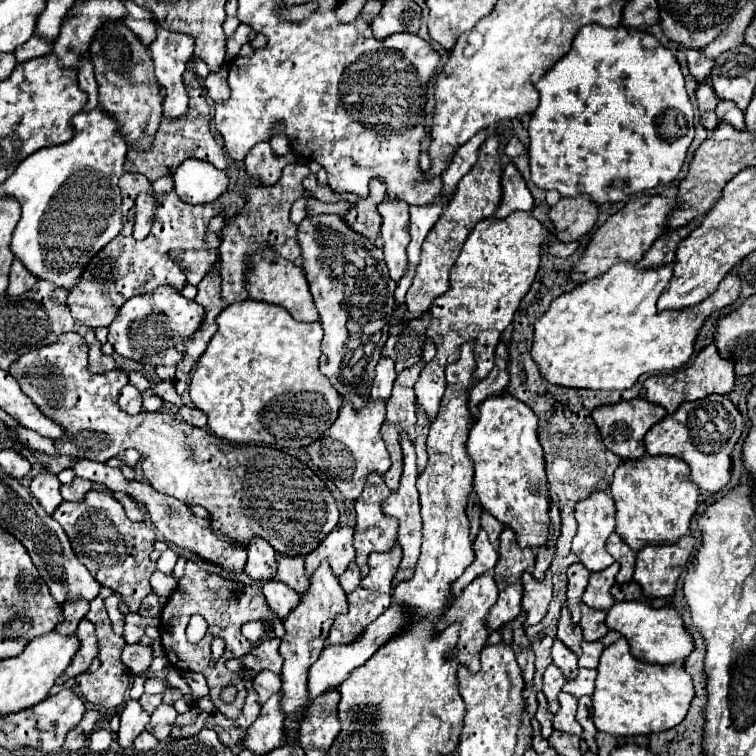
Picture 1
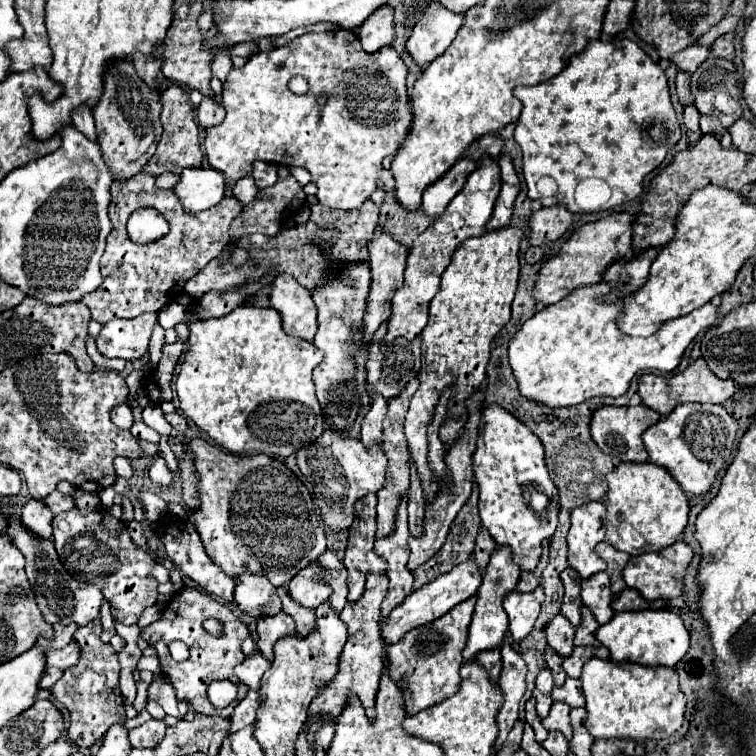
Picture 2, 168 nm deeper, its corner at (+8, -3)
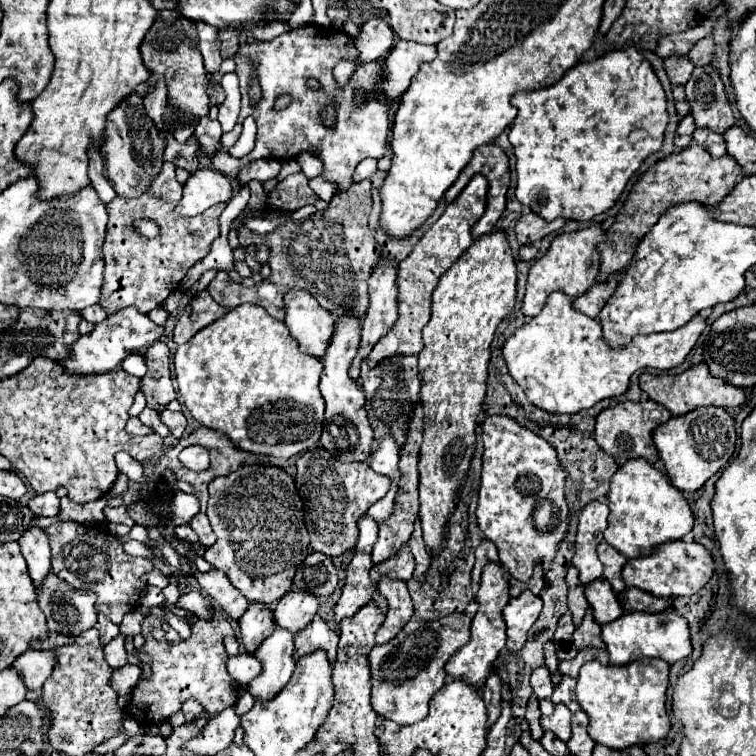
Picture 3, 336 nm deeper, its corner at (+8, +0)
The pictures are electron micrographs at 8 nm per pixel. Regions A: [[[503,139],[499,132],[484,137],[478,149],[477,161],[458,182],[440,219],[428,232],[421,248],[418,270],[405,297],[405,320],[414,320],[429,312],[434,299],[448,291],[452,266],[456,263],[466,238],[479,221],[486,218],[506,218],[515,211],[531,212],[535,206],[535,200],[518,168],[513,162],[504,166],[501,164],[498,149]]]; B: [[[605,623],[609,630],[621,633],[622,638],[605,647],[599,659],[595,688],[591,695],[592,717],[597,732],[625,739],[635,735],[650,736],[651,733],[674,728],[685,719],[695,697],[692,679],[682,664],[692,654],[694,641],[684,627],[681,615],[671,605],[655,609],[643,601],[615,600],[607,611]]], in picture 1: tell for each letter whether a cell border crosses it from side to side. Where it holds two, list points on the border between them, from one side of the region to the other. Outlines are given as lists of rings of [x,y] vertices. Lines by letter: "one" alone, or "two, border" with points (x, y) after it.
A: two, border (503, 166), (500, 178), (500, 197), (493, 217)
B: two, border (622, 635), (627, 641), (630, 651), (637, 658), (645, 662), (662, 664), (681, 663)

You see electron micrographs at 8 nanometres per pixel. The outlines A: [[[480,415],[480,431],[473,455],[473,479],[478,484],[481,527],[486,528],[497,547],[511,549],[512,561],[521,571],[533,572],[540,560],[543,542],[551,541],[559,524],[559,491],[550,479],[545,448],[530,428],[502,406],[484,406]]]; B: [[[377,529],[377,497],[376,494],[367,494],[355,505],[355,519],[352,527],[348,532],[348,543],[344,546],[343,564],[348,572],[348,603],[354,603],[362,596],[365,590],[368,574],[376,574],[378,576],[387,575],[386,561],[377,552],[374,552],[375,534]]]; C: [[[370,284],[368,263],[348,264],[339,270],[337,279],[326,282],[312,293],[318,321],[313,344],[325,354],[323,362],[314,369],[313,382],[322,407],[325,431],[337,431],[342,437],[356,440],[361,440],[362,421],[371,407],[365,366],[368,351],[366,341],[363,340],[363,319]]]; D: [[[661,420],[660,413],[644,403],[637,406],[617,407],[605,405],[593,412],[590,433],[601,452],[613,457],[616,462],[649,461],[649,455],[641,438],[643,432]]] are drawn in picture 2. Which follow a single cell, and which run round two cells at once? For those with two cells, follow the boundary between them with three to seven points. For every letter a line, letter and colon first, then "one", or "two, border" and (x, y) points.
A: one
B: one
C: one
D: one

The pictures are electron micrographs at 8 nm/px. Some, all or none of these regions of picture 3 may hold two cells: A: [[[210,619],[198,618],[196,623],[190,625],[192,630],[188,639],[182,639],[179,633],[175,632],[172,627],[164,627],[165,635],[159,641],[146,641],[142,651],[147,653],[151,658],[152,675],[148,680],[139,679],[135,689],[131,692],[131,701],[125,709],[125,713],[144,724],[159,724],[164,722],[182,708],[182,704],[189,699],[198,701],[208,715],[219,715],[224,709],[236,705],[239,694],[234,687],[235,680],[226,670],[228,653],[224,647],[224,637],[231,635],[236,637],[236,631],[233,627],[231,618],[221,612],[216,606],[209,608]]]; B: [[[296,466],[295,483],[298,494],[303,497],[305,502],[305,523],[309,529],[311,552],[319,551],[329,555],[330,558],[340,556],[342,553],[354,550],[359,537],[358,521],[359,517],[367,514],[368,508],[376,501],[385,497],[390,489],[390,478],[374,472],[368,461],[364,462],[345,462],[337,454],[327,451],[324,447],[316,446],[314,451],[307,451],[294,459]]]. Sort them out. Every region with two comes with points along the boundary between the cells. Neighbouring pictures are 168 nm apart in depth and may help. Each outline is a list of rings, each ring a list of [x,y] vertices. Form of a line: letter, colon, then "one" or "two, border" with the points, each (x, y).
A: one
B: one

